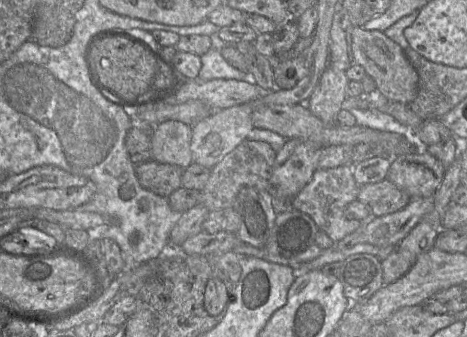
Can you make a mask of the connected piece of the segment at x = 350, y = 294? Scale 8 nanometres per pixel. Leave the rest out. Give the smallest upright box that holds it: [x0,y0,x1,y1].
[337,253,384,303]

